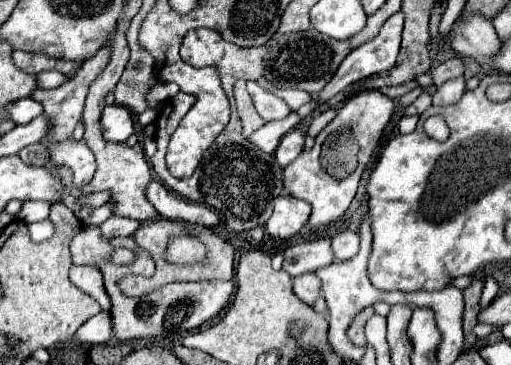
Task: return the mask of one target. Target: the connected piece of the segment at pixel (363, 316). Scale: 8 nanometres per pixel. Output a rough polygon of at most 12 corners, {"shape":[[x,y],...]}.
{"shape":[[371,306],[362,310],[350,324],[348,338],[355,345],[367,345],[366,322],[375,311]]}

